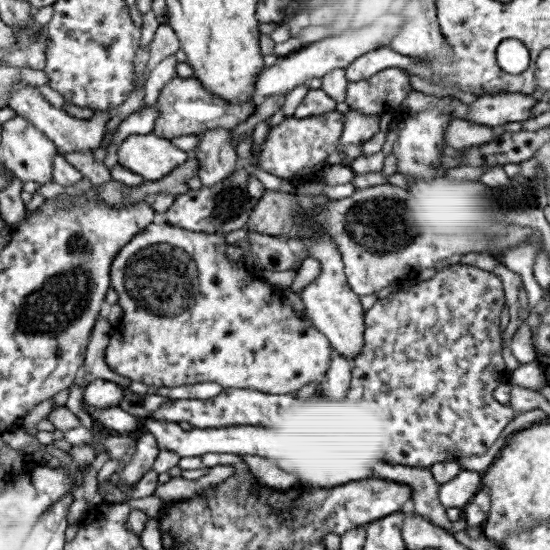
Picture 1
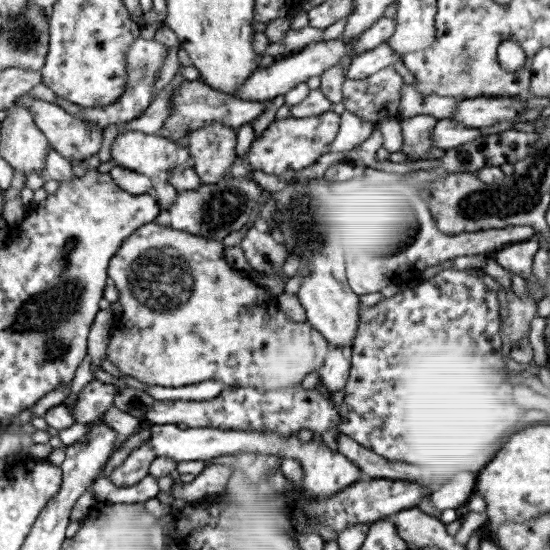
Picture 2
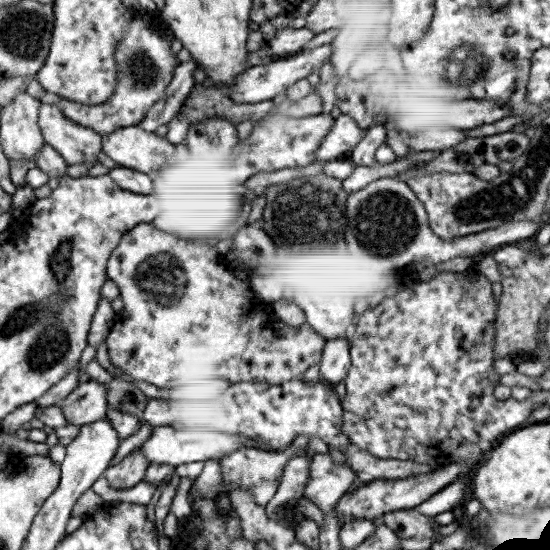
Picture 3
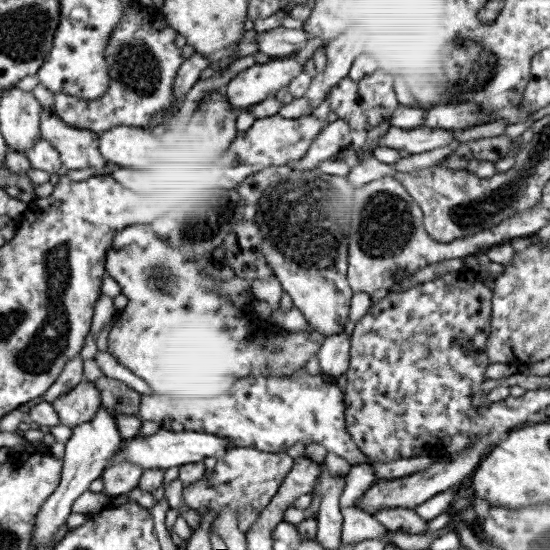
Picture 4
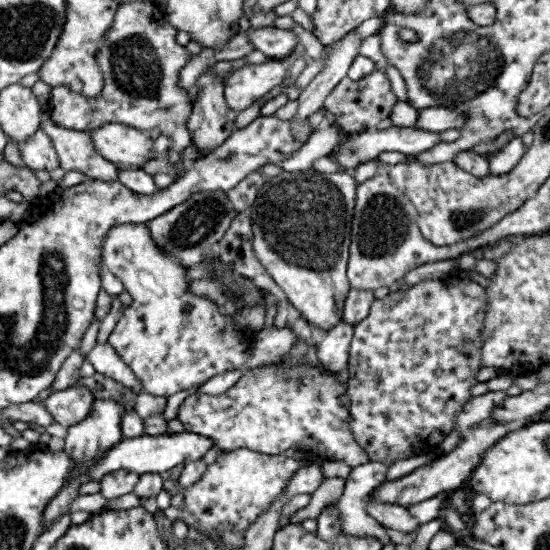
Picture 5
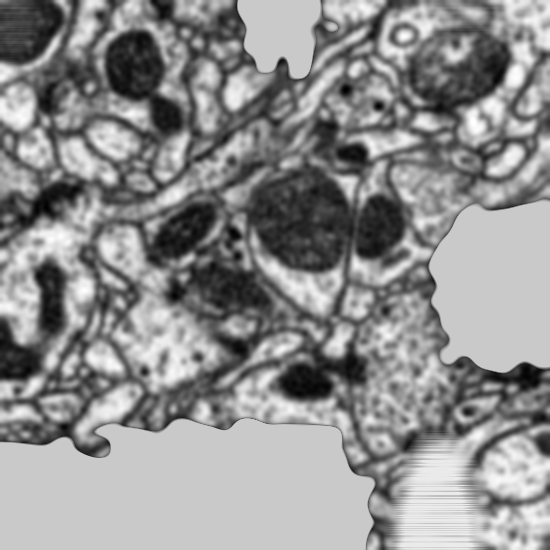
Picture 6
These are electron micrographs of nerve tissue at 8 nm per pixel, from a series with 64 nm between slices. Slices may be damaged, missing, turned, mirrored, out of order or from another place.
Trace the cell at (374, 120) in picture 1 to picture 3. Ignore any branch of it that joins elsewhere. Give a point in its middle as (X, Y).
(345, 135)

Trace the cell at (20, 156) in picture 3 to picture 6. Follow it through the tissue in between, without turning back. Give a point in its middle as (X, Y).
(16, 107)

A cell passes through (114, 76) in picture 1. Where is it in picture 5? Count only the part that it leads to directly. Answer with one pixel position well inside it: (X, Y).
(90, 13)

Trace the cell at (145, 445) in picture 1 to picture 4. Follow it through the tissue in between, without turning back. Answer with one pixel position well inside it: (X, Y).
(120, 480)

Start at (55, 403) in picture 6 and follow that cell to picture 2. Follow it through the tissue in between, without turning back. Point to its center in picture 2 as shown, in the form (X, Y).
(97, 397)

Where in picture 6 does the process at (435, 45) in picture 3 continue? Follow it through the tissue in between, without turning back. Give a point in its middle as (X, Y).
(477, 73)

